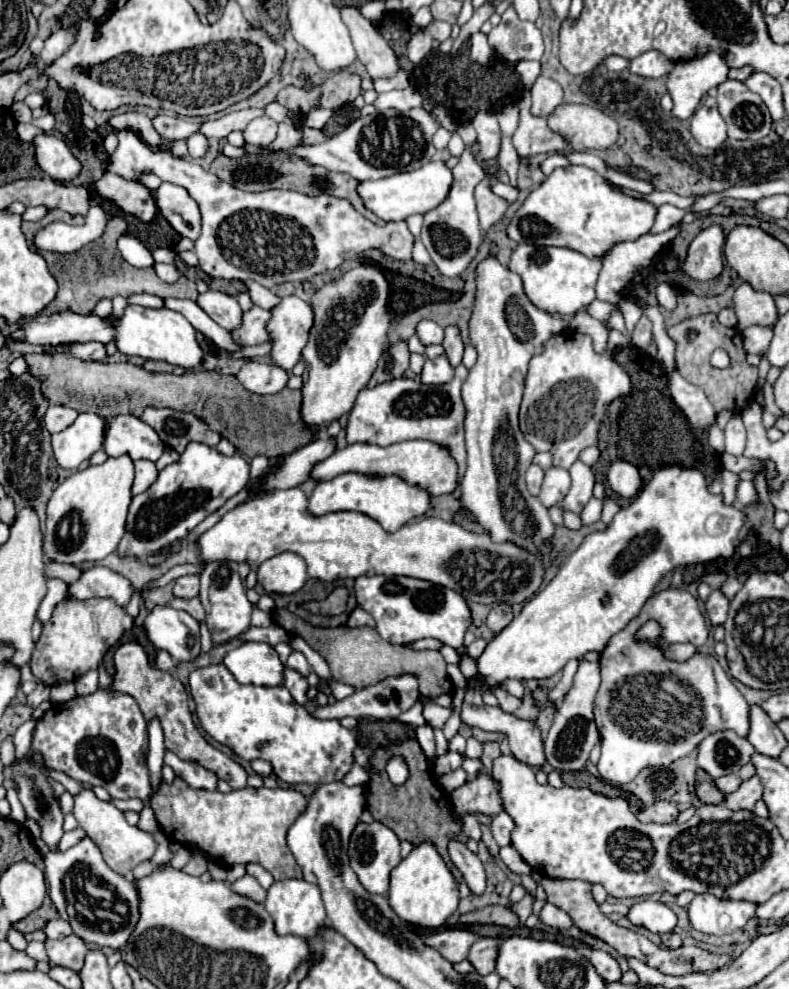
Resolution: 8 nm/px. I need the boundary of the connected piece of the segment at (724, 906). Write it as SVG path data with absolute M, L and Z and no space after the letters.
M696 894L686 910L692 928L706 934L724 936L742 928L754 916L756 904L720 900L712 894Z

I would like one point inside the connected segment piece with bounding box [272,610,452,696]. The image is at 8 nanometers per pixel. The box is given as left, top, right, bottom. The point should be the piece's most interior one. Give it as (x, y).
(356, 656)

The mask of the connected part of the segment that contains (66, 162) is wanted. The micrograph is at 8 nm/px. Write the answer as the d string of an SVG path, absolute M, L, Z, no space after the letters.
M40 134L32 140L36 148L36 162L38 166L52 178L52 180L72 180L80 172L80 162L70 154L68 146L52 136Z

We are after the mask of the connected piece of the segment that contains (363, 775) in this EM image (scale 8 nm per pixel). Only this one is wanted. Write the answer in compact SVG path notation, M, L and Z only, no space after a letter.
M354 764L352 766L352 770L344 776L344 780L342 780L346 786L366 786L368 782L370 782L370 774L364 770L364 768L360 768L358 764Z

